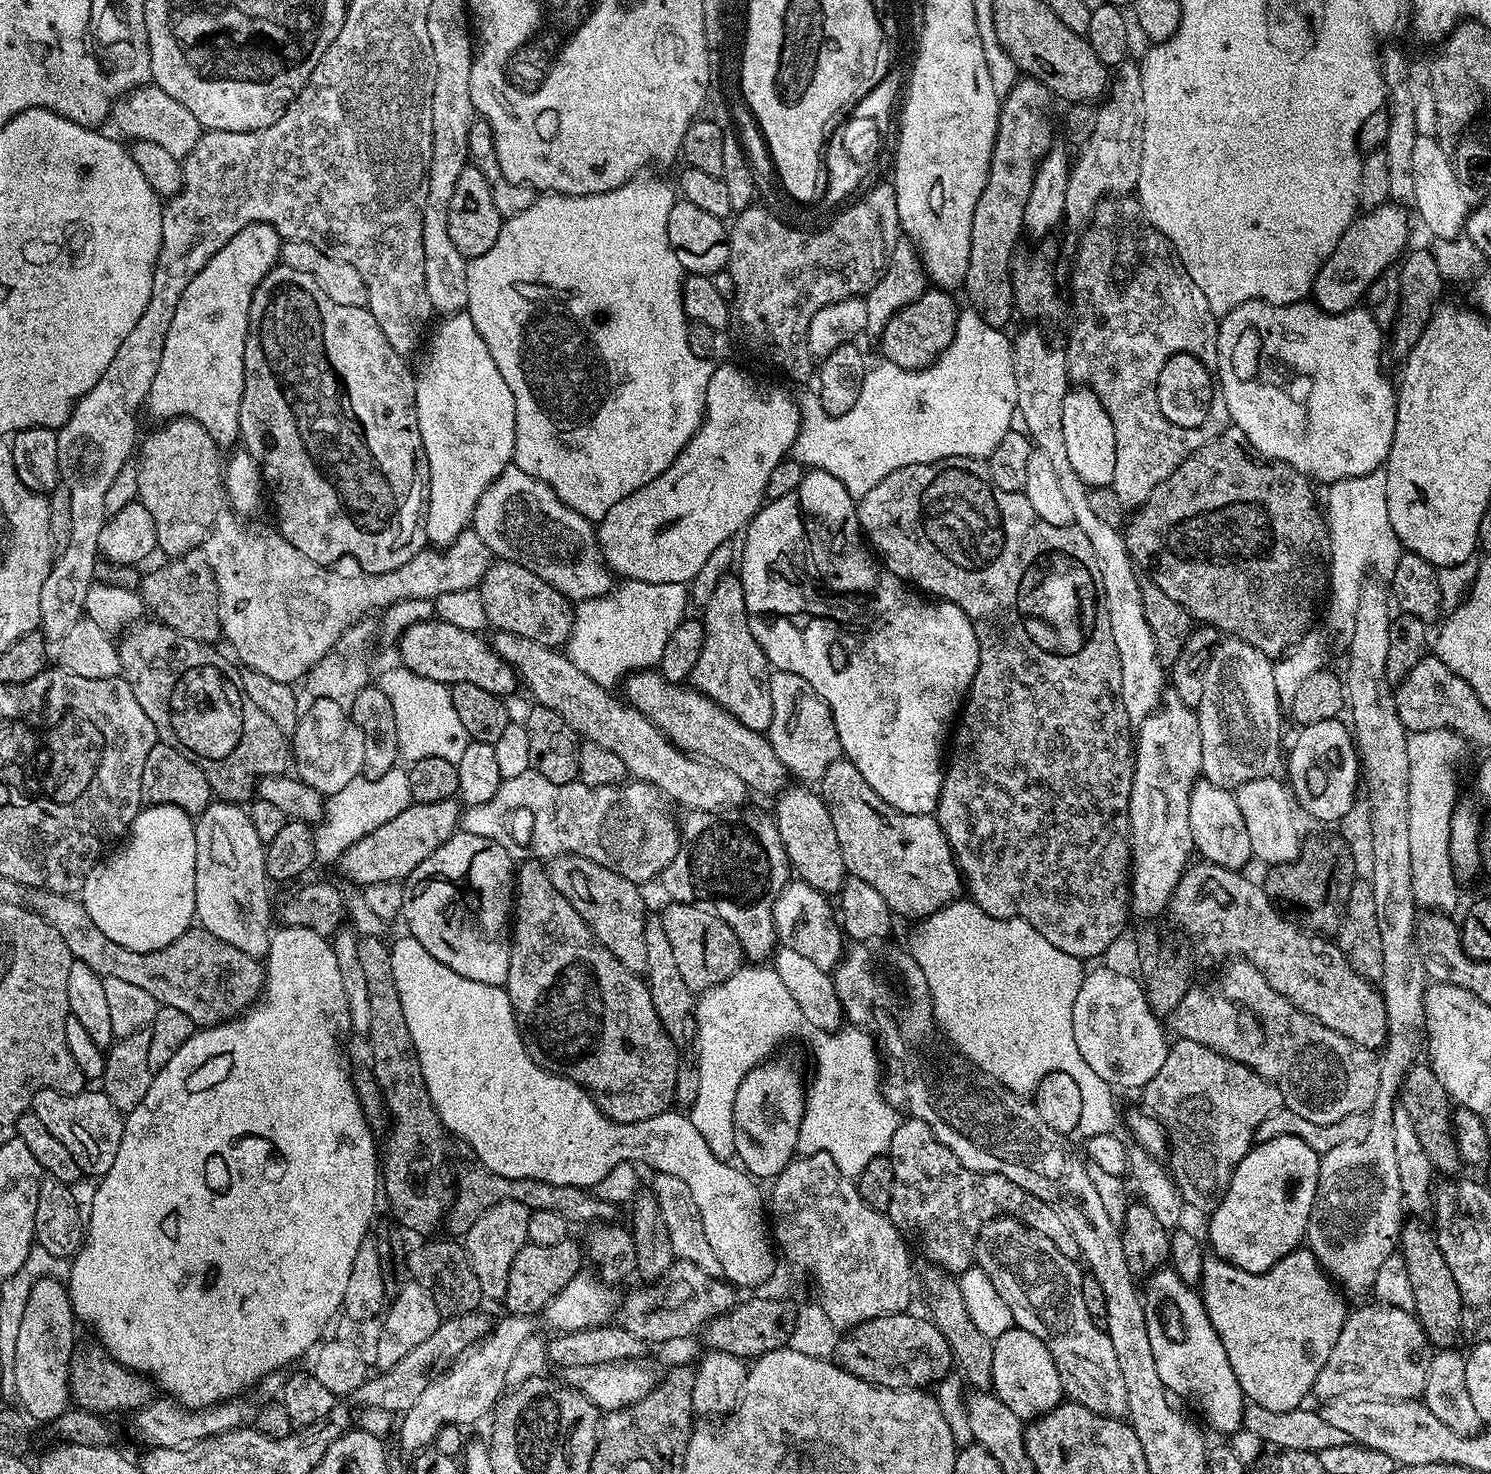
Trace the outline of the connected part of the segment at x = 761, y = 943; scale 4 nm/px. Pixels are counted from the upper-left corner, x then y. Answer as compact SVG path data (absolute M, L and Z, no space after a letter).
M689 811L688 817L679 821L680 849L674 862L664 868L662 881L673 901L711 905L734 930L745 957L764 962L778 948L774 902L788 885L790 865L775 819L769 813L743 812L724 815Z

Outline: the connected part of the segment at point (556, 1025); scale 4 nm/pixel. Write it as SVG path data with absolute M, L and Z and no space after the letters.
M539 859L525 860L515 869L514 919L510 924L510 935L512 937L512 957L510 958L506 991L516 1015L516 1025L520 1031L520 1037L523 1038L532 1061L540 1068L564 1076L568 1080L573 1080L578 1086L585 1088L592 1095L592 1101L602 1110L602 1114L606 1114L614 1122L639 1122L644 1118L651 1118L671 1109L676 1104L676 1083L682 1061L680 1061L679 1054L676 1053L677 1041L671 1040L660 1024L647 983L625 964L618 962L618 958L614 958L614 954L610 954L610 950L606 950L606 946L592 933L590 926L582 918L582 914L578 914L578 910L574 910L572 903L562 894L558 894L558 890L554 890L554 882L550 882L548 869Z

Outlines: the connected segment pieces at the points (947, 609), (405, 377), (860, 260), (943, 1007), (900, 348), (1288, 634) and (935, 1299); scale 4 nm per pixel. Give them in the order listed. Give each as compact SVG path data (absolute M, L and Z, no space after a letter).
M813 468L805 471L796 492L786 494L786 498L768 500L761 507L755 518L748 523L742 536L744 549L741 552L739 549L738 552L738 568L740 564L738 575L746 598L750 630L758 646L762 646L773 669L798 674L798 678L806 678L806 682L810 682L813 690L824 699L836 723L843 759L849 760L858 770L858 774L862 774L862 778L870 782L874 794L878 794L878 798L890 802L890 806L906 814L927 816L935 813L936 799L940 797L940 787L944 781L945 765L940 764L940 743L944 740L944 731L947 730L948 723L950 728L954 717L961 711L962 701L967 697L968 689L972 687L972 679L978 670L978 642L974 626L970 626L970 618L966 618L966 614L957 604L925 598L880 563L870 551L861 533L860 523L856 517L856 506L857 501L846 490L846 486L842 486L842 482L834 478L834 474L828 474L824 468Z
M280 264L271 268L262 282L252 290L252 301L248 311L248 333L244 343L244 389L240 407L240 439L243 451L250 453L260 467L263 483L272 491L276 503L276 520L280 535L298 550L306 554L310 562L331 566L344 556L354 558L365 572L382 574L402 566L405 553L413 547L412 539L421 531L428 503L428 463L424 460L422 434L418 430L416 413L416 374L409 361L390 346L382 326L368 312L367 307L338 306L322 286L310 274Z
M877 188L867 200L860 201L860 207L852 208L831 231L820 236L797 235L792 227L782 223L764 206L743 208L730 224L730 258L726 269L730 278L734 278L730 307L741 346L758 359L781 368L792 380L808 380L811 376L813 379L814 360L808 354L810 318L814 318L822 306L867 294L887 270L896 241L901 236L895 188Z
M968 898L953 900L933 916L923 917L919 924L912 936L910 951L922 974L926 974L936 1022L946 1040L948 1035L947 1043L975 1068L994 1077L1003 1088L1025 1098L1035 1093L1046 1074L1067 1070L1070 1078L1078 1082L1078 1090L1082 1090L1081 1121L1088 1122L1091 1116L1100 1116L1099 1131L1116 1132L1114 1089L1086 1066L1082 1054L1078 1054L1078 1042L1074 1042L1074 998L1078 998L1086 975L1081 960L1046 942L1030 922L1019 918L994 918Z
M935 286L929 287L910 306L898 310L886 322L878 337L880 352L885 361L894 366L902 366L908 372L919 368L928 368L935 360L939 360L941 354L950 346L950 342L956 333L956 318L958 307L951 291Z
M1234 426L1223 428L1213 440L1206 442L1194 454L1190 454L1177 466L1174 474L1166 478L1154 490L1146 502L1140 505L1127 517L1122 528L1122 535L1126 542L1126 550L1132 557L1132 563L1137 569L1148 571L1147 575L1178 606L1182 606L1192 617L1193 621L1203 622L1209 628L1215 628L1217 632L1228 638L1244 640L1254 650L1266 654L1270 658L1280 658L1291 651L1296 644L1300 643L1305 635L1310 632L1308 623L1316 616L1316 607L1320 599L1325 599L1326 589L1330 584L1330 577L1326 571L1326 524L1323 519L1316 517L1316 496L1312 493L1313 481L1302 475L1296 468L1283 464L1281 460L1269 460L1261 456L1254 446Z
M928 1266L924 1272L924 1292L928 1295L928 1312L931 1322L938 1326L942 1338L952 1348L952 1359L959 1375L973 1389L988 1390L992 1388L993 1373L993 1341L982 1334L974 1326L973 1321L966 1314L965 1303L962 1300L962 1292L957 1284L957 1277L951 1272L944 1271L939 1266Z

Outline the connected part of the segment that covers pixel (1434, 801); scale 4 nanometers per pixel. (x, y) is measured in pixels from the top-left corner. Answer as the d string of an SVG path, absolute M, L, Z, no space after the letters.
M1439 728L1414 732L1409 735L1406 754L1410 754L1410 870L1412 871L1412 889L1416 895L1417 905L1428 907L1440 914L1455 913L1456 903L1460 900L1460 892L1456 889L1458 877L1450 862L1450 822L1452 811L1456 809L1456 763L1460 760L1466 744L1455 732Z

